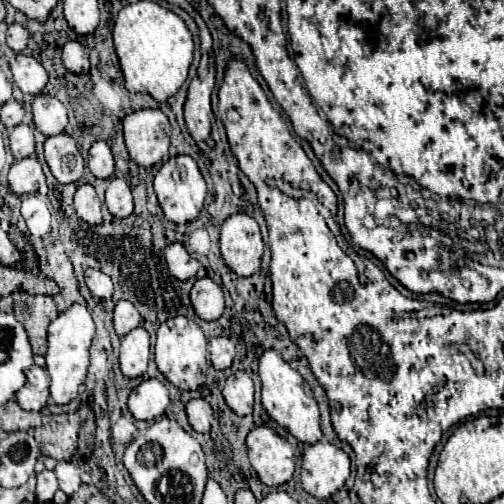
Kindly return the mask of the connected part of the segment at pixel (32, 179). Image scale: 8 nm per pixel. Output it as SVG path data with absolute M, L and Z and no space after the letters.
M35 155L31 157L25 157L25 159L19 159L11 165L9 169L9 187L13 193L17 195L23 195L23 193L35 193L39 191L39 187L45 183L45 175L43 175L43 169L37 161Z

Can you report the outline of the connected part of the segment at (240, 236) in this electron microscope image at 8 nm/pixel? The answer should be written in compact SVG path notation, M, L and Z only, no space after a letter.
M235 213L221 225L221 257L237 275L249 277L259 271L263 239L257 221L247 213Z

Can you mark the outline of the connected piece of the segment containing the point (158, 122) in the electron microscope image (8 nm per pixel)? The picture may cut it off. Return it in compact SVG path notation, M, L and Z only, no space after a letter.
M161 109L131 111L123 119L125 145L137 165L153 167L169 151L171 123Z

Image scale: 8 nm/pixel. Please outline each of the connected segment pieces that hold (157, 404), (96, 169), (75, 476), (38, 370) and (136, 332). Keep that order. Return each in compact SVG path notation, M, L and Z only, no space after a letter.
M159 379L141 381L129 395L129 411L135 419L153 421L169 407L169 391Z
M95 141L91 145L87 165L89 165L89 171L99 179L107 179L113 175L115 159L113 159L113 153L105 141Z
M59 461L55 467L55 475L59 479L59 489L65 495L75 493L81 487L81 477L79 477L79 469L75 463L71 461Z
M33 365L27 371L27 385L17 393L17 403L27 411L41 411L49 399L51 377L43 367Z
M143 327L133 329L121 341L121 373L125 377L141 377L149 363L149 333Z

